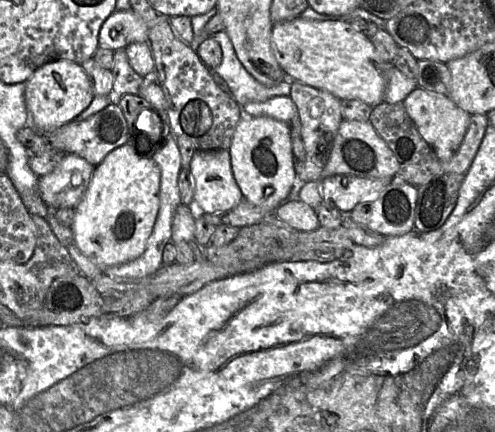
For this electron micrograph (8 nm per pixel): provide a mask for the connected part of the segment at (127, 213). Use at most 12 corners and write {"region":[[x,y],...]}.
{"region":[[127,142],[95,166],[73,242],[99,268],[139,257],[161,173]]}

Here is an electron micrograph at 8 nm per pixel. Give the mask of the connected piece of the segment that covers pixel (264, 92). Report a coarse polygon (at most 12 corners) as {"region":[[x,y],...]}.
{"region":[[225,30],[221,64],[210,70],[222,77],[240,107],[275,96],[290,96],[293,80],[261,84],[238,59]]}

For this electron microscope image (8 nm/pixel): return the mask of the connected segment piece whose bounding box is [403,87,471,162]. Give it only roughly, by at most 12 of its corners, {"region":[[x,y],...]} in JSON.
{"region":[[417,87],[403,101],[441,162],[459,149],[470,114]]}

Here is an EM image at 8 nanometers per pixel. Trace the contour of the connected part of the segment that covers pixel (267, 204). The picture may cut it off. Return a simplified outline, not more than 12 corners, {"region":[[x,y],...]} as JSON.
{"region":[[242,114],[229,147],[243,199],[297,199],[289,123]]}

